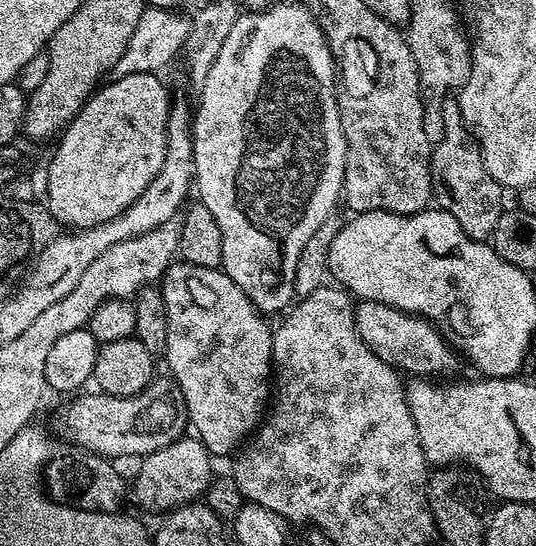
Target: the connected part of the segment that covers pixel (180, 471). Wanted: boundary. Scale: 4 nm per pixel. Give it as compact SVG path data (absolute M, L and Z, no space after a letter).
M183 436L172 444L160 448L156 452L145 455L137 463L138 475L129 487L128 494L142 510L162 510L169 512L178 506L197 502L210 488L212 456L206 450L206 445L196 436Z

